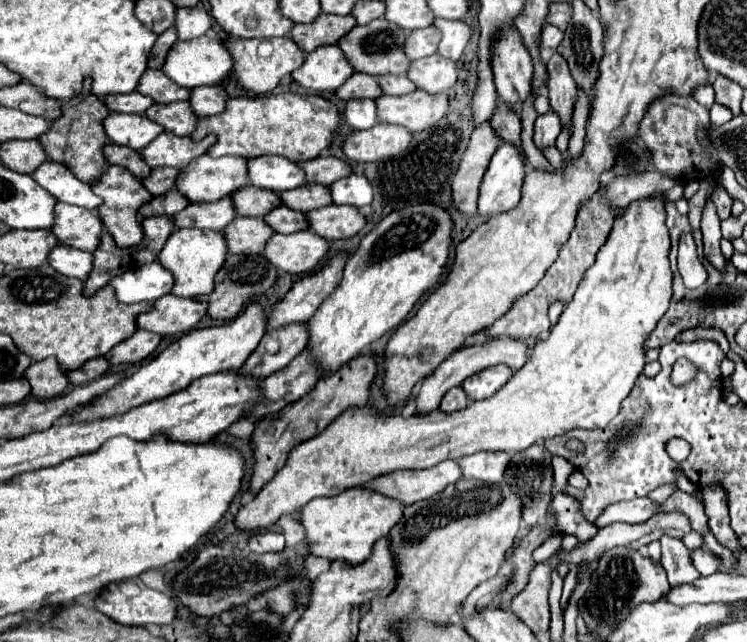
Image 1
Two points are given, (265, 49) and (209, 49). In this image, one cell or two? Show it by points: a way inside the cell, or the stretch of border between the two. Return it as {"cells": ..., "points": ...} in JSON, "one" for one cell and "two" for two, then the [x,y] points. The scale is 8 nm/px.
{"cells":"two","points":[[222,39],[222,43],[225,45],[225,48],[229,51],[229,54],[233,59],[231,76]]}

